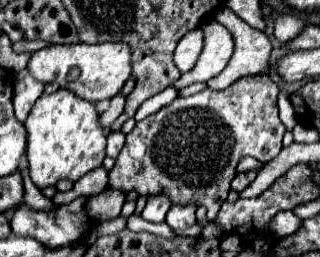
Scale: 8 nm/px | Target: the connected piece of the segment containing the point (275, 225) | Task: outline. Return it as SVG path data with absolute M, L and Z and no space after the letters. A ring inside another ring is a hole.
M282 210L282 212L278 212L278 214L270 220L268 228L274 236L282 238L282 236L288 236L288 234L296 232L298 226L300 226L300 222L302 222L302 220L300 220L298 216L294 216L290 210Z

